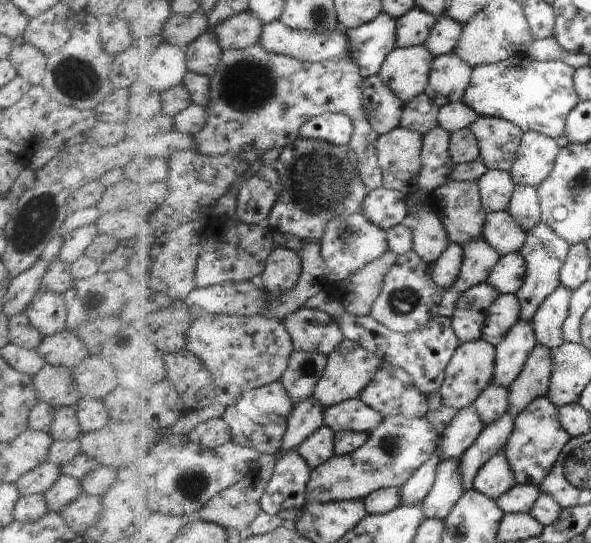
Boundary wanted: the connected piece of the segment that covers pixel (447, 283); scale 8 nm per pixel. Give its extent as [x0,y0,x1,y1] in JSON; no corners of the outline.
[433,244,466,291]

